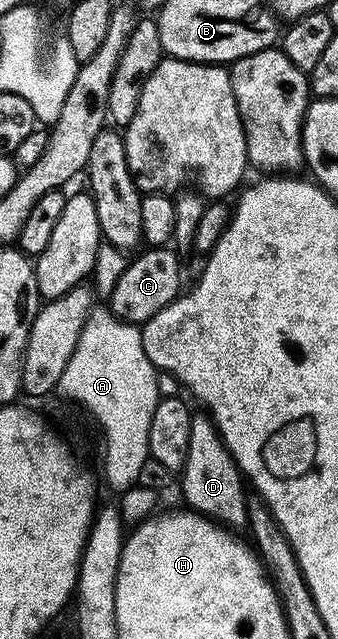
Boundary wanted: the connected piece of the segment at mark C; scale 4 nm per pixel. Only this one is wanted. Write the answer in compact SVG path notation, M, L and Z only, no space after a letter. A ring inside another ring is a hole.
M150 246L145 250L147 252L139 251L139 256L134 256L129 261L127 269L120 275L120 280L116 282L108 299L109 310L119 320L139 326L151 320L160 310L164 310L164 306L177 300L183 291L182 268L178 265L180 257L177 251L170 246Z

